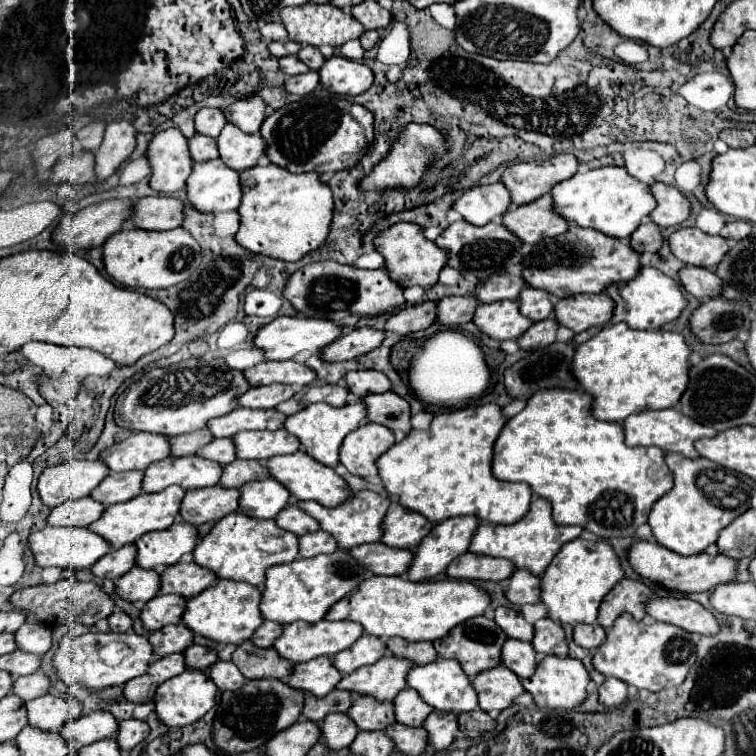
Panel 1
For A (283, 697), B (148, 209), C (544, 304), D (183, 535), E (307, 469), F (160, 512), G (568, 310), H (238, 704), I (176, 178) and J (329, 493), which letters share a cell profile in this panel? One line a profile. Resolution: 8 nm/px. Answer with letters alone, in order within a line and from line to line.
A H
B
C
D
E J
F
G
I

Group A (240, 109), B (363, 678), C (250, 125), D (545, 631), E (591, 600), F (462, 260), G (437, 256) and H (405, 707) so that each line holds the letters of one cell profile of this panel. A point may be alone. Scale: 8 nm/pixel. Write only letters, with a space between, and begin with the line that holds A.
A C
B
D
E
F
G
H

